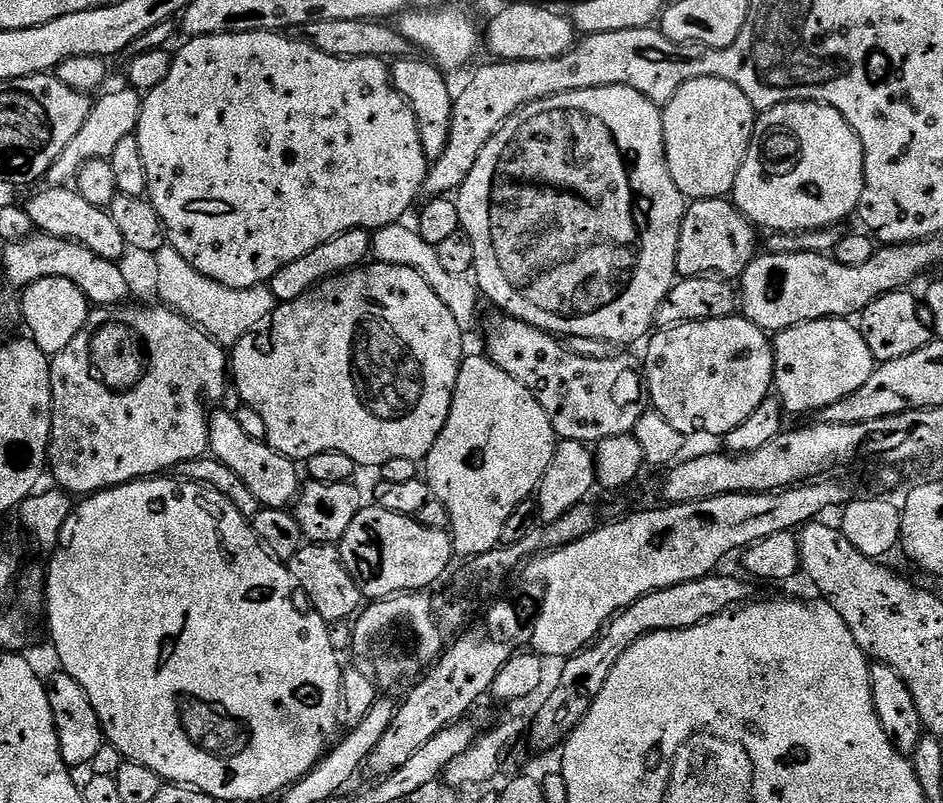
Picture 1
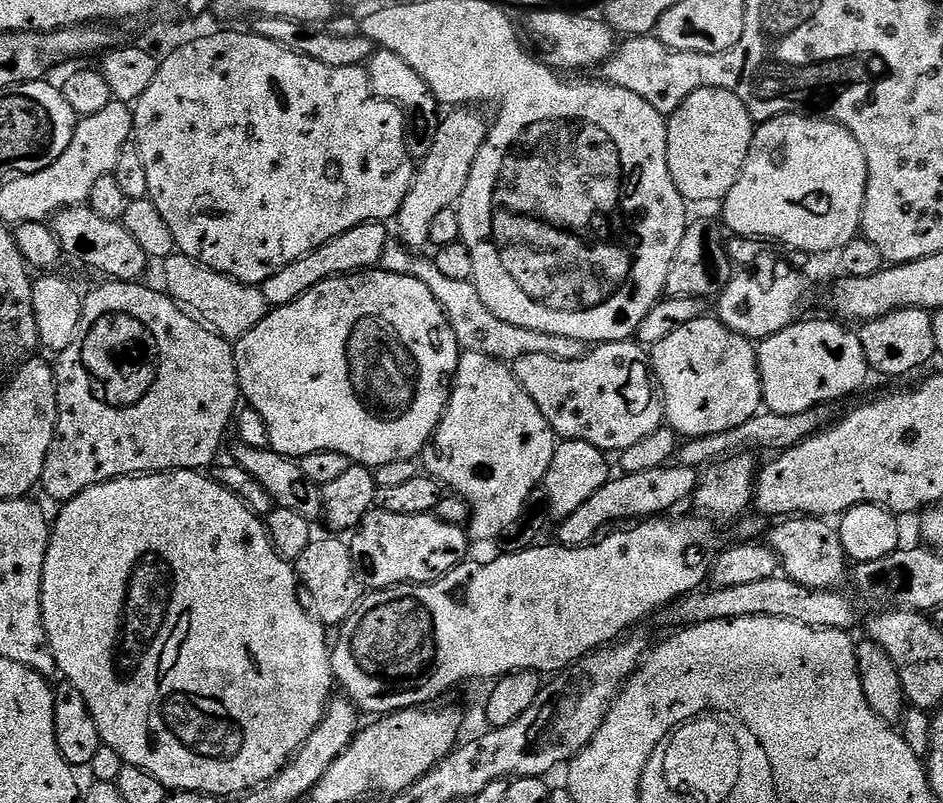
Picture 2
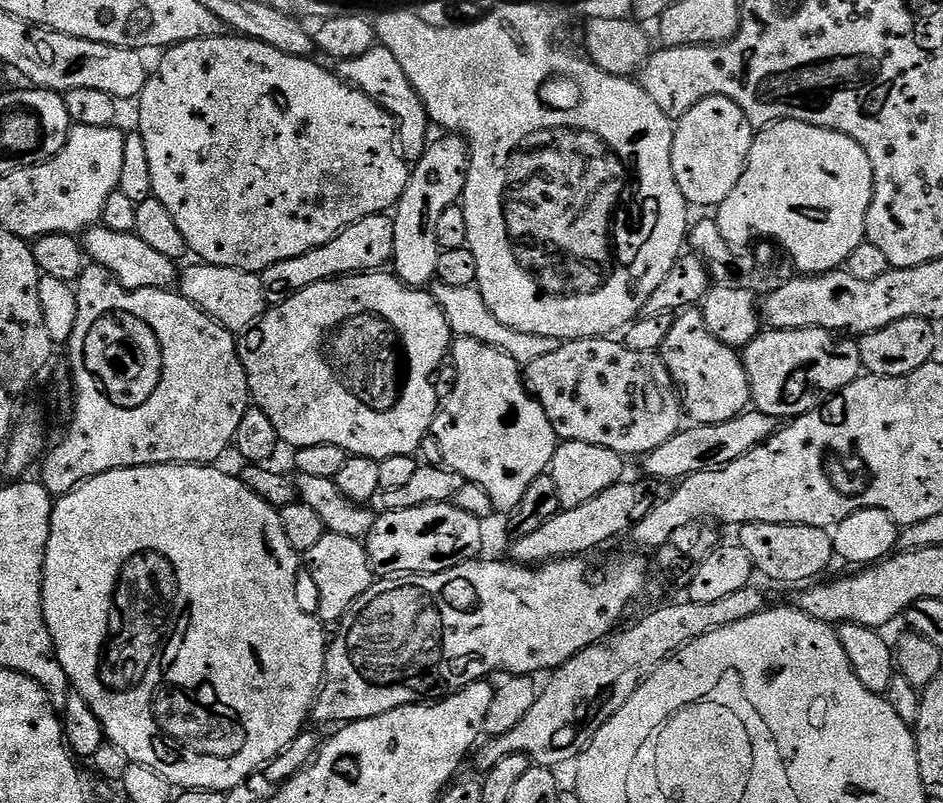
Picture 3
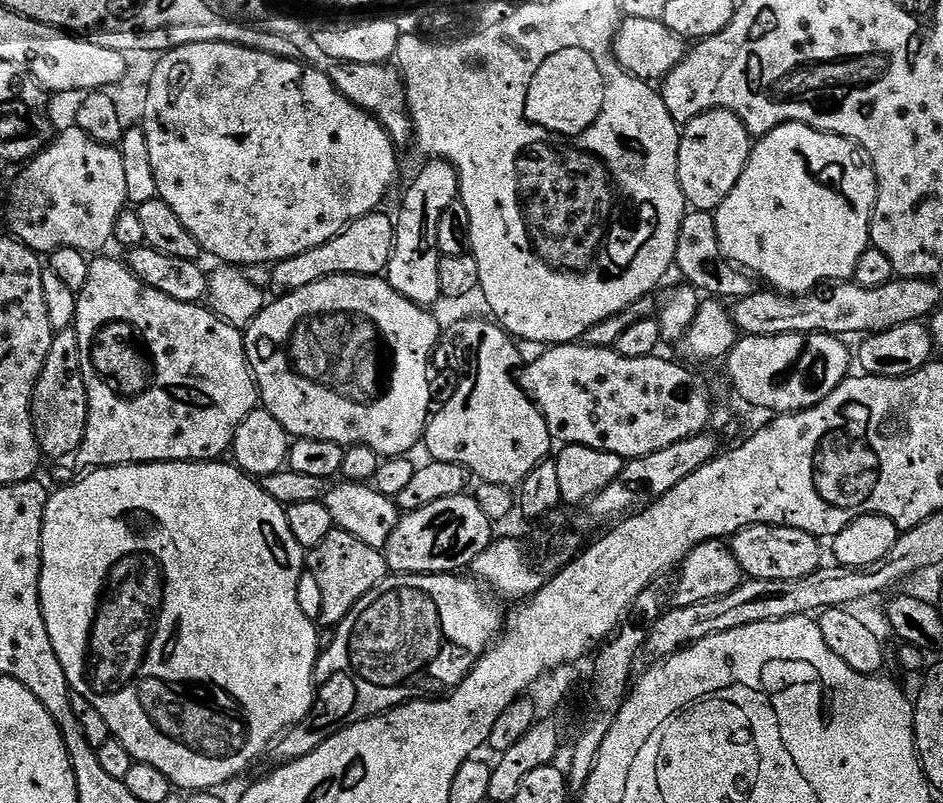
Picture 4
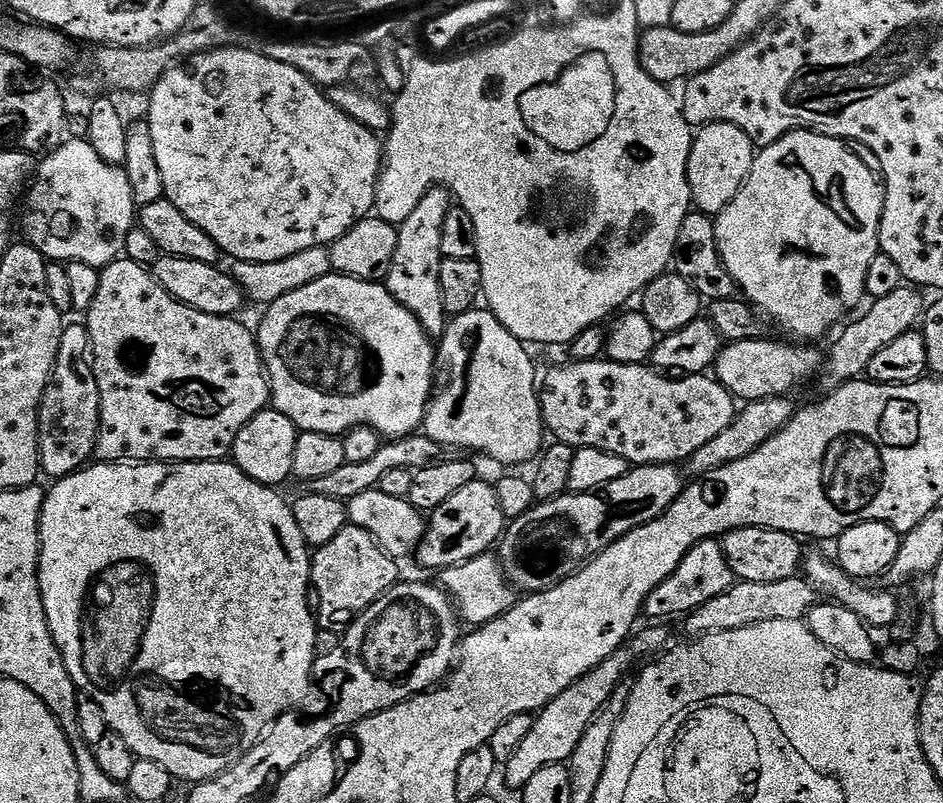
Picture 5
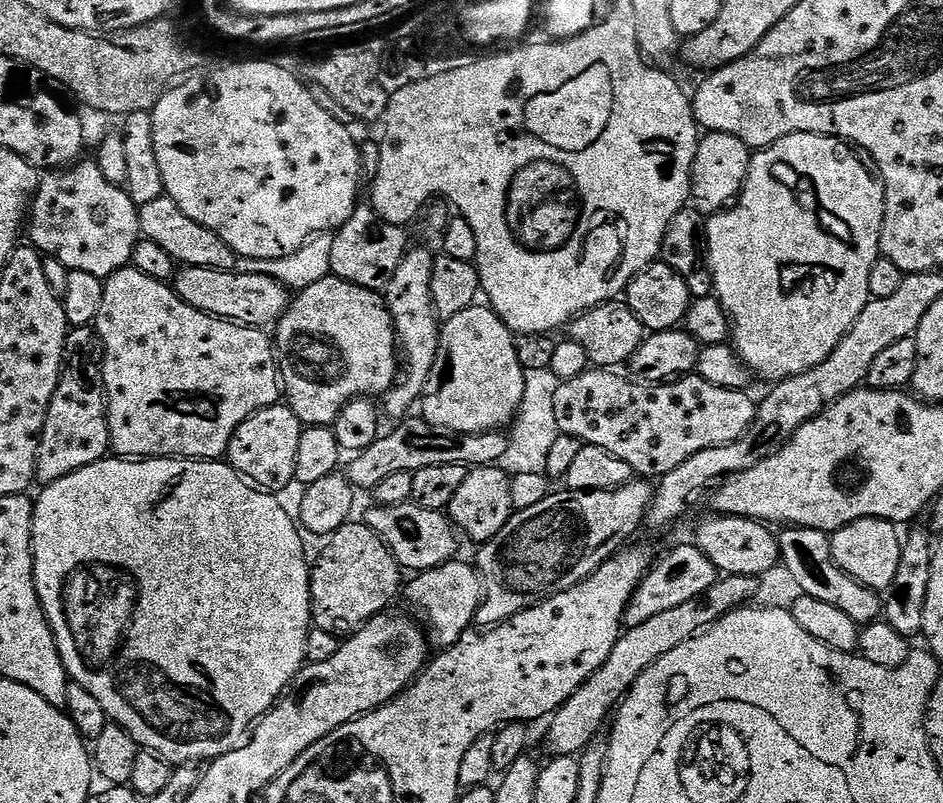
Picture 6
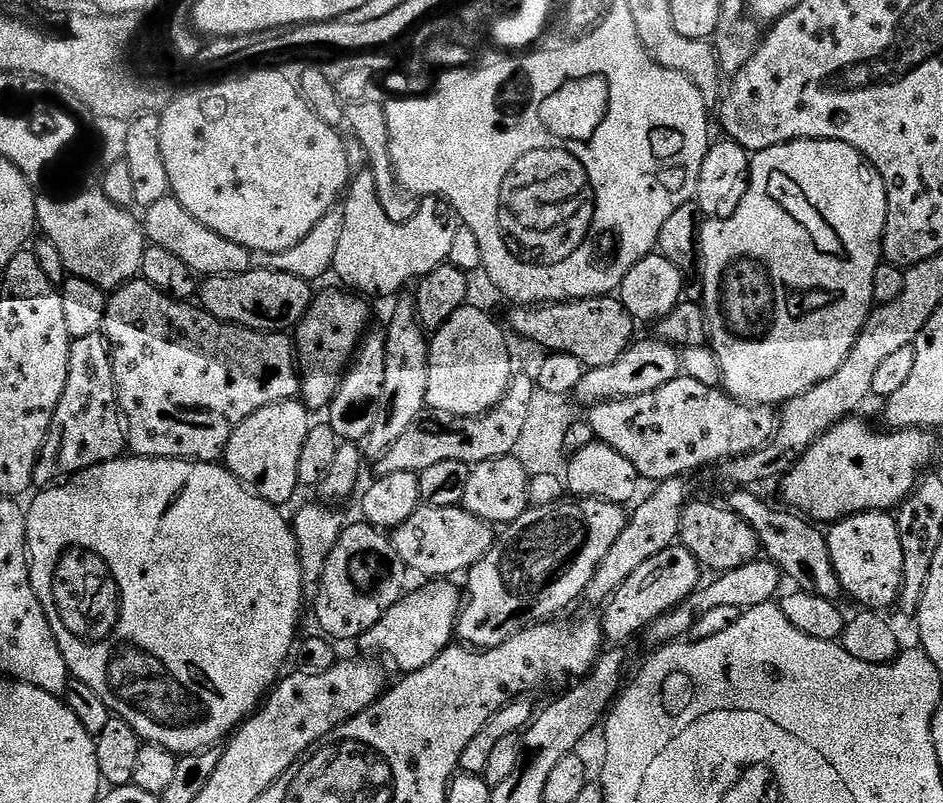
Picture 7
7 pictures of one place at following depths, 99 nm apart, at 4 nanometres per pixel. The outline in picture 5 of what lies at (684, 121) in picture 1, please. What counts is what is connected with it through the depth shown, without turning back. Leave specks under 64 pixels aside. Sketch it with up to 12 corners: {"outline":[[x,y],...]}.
{"outline":[[730,122],[693,135],[688,185],[715,217],[740,192],[757,149]]}

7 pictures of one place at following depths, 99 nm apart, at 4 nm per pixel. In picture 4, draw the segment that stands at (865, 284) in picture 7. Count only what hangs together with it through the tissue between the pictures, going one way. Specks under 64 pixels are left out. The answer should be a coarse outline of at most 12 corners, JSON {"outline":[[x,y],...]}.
{"outline":[[805,124],[759,137],[714,213],[786,296],[852,280],[878,173]]}

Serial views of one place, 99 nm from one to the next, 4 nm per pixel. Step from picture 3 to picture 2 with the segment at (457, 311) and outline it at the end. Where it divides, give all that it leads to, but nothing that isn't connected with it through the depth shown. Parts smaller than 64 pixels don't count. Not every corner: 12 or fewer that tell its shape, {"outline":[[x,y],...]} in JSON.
{"outline":[[389,239],[379,267],[418,278],[464,352],[581,360],[583,340],[502,322],[471,279]]}

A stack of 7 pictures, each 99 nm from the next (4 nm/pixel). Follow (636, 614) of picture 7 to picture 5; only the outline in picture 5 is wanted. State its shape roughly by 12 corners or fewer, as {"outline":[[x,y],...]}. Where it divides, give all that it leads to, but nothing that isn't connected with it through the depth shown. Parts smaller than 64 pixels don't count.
{"outline":[[703,540],[645,598],[643,615],[683,617],[727,592],[732,567]]}

